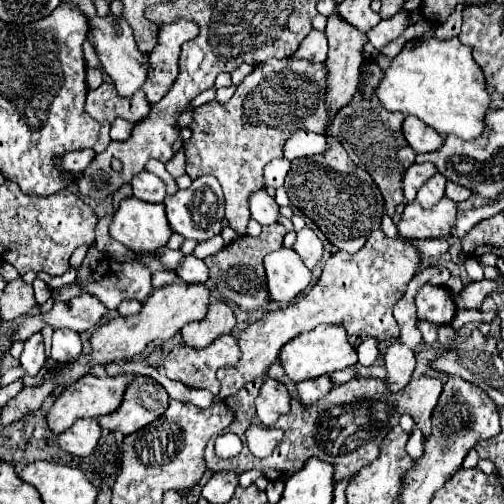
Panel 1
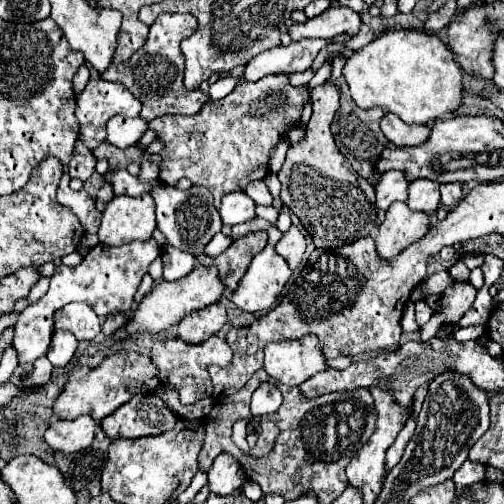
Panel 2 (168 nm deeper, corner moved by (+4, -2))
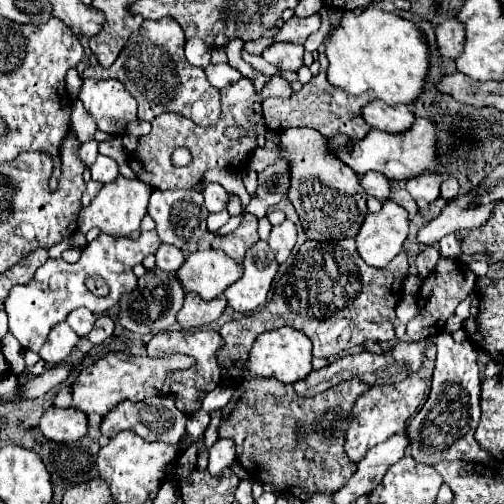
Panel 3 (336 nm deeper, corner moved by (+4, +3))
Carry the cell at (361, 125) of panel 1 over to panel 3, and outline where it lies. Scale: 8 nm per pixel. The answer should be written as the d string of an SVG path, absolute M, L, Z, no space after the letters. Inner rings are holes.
M323 53L319 55L319 65L319 75L311 77L311 81L305 83L303 89L293 93L289 99L269 97L261 103L265 125L273 131L283 131L287 127L311 127L325 137L333 137L333 133L343 133L351 139L365 137L371 127L363 121L363 117L359 117L359 105L365 105L369 101L369 95L349 95L343 89L335 89L329 81L325 81L327 57Z

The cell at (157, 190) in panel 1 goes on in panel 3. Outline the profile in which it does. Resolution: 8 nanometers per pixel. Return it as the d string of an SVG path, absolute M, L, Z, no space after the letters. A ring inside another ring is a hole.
M97 155L97 161L89 169L91 169L91 179L99 183L111 183L119 175L117 163L105 155Z

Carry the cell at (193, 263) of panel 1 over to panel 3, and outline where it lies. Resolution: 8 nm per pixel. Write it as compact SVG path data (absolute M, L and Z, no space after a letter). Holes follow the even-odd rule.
M159 245L159 249L155 251L155 257L157 257L157 267L161 271L177 271L185 261L183 253L173 245Z

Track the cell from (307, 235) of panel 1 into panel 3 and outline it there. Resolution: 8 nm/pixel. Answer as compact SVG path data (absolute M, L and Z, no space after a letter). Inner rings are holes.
M285 219L281 225L275 225L271 229L271 235L269 237L271 239L267 239L267 243L273 249L277 263L283 263L291 255L291 249L293 249L293 245L297 241L295 225L289 219Z

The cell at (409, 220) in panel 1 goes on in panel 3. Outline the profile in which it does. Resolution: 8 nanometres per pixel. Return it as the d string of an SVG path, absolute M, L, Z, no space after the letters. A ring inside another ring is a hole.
M385 201L379 213L369 213L355 237L361 259L379 269L385 267L403 247L409 233L407 213L395 201Z

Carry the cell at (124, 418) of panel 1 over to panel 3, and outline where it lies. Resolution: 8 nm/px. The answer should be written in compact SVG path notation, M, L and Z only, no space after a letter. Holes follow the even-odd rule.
M155 395L149 397L147 401L121 401L115 409L111 409L111 413L107 413L103 417L101 423L101 435L105 437L115 437L119 431L129 429L135 431L139 437L143 437L145 441L163 441L163 443L179 443L179 439L185 433L185 423L187 423L187 415L181 413L171 399L163 397L163 395Z

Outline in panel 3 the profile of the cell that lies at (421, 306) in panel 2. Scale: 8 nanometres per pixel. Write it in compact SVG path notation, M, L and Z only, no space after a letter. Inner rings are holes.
M403 295L401 301L399 301L399 305L395 307L395 313L397 313L397 317L395 317L395 337L401 339L401 337L405 335L405 325L407 325L407 321L409 321L411 317L415 317L415 313L417 313L415 297Z

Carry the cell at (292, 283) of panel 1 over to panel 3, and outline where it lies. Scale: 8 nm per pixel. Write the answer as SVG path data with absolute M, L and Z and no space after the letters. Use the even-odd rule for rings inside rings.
M259 239L247 249L243 267L245 267L243 277L225 289L229 307L239 313L253 311L267 301L267 293L279 269L275 255L271 253L267 241L263 239Z

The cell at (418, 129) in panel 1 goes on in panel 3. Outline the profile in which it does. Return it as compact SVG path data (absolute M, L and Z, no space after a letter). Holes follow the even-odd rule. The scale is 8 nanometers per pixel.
M373 99L365 107L361 107L361 117L367 121L369 127L387 133L401 133L403 129L409 129L415 121L415 115L407 105L387 105L379 99Z

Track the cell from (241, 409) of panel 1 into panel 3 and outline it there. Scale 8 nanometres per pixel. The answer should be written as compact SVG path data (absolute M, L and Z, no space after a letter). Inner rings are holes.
M257 377L235 387L231 401L223 407L219 437L235 441L237 459L251 479L271 483L279 493L291 493L301 501L321 491L335 493L349 481L357 467L343 453L343 429L347 427L351 403L369 387L369 383L351 377L311 399L303 399L293 393L293 385ZM295 425L301 425L303 441L295 441Z

